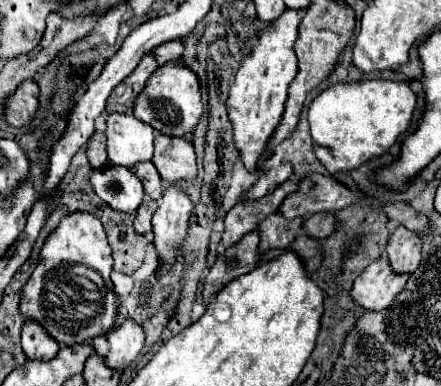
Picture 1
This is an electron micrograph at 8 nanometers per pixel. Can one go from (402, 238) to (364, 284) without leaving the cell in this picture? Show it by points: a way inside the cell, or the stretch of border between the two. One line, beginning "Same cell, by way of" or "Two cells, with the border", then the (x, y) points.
Two cells, with the border (387, 257), (395, 273), (410, 274)

